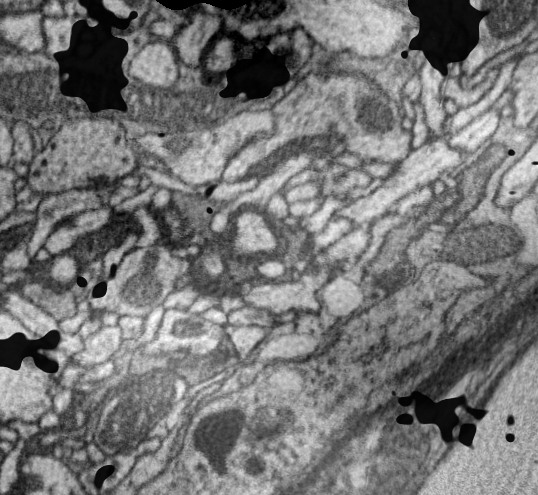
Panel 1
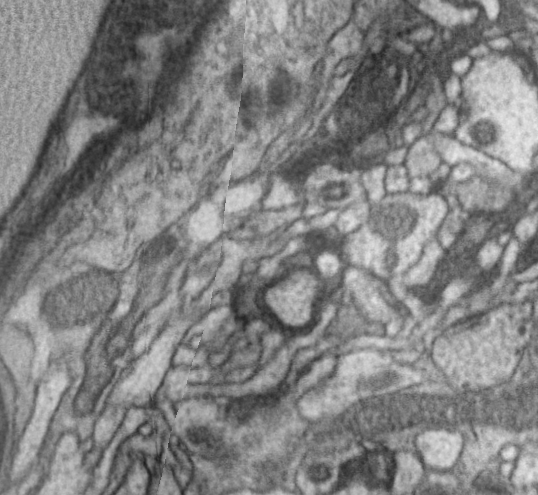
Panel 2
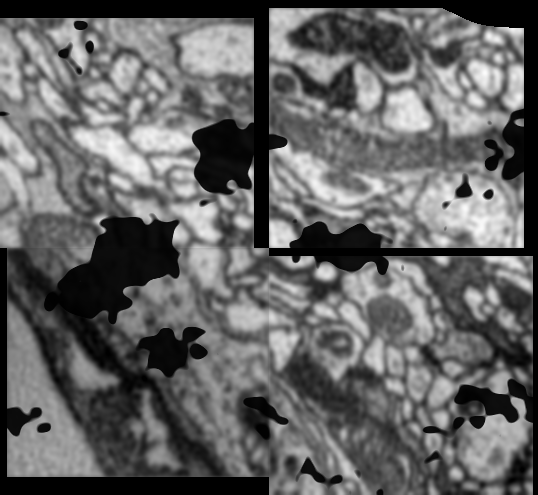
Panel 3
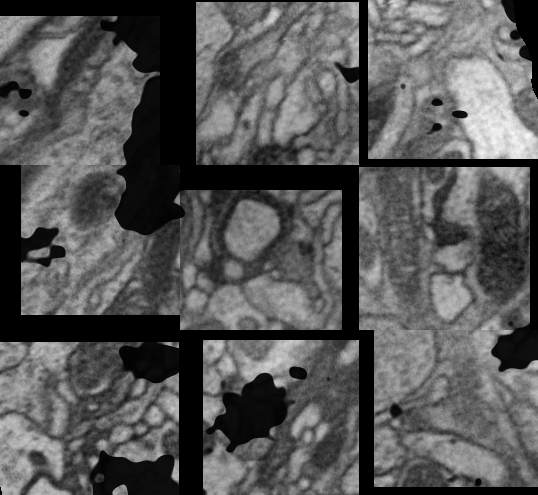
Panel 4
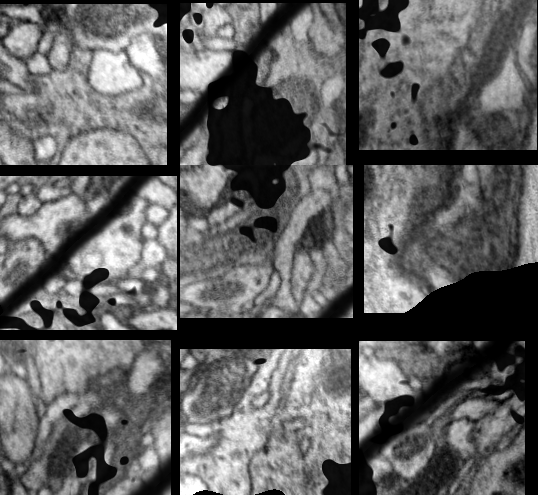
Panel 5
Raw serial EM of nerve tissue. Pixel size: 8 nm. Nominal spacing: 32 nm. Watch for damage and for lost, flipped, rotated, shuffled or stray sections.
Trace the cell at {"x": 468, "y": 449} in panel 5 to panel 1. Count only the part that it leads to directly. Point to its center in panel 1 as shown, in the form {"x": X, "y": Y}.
{"x": 244, "y": 338}

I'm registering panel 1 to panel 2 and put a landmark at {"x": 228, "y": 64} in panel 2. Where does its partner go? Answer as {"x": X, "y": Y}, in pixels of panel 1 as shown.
{"x": 287, "y": 440}

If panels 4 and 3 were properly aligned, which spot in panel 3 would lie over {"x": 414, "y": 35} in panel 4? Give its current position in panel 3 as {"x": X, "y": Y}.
{"x": 148, "y": 87}

